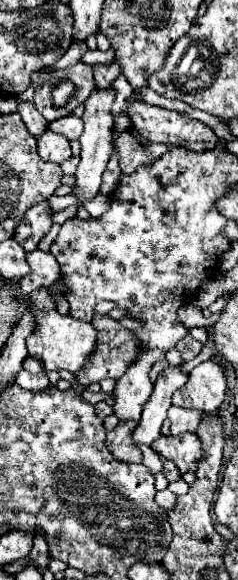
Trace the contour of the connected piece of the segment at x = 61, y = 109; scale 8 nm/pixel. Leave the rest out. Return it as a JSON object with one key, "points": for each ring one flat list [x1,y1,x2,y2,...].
{"points":[[78,63,66,69,52,69,44,83,34,93,34,105,40,115,50,123,72,115,88,95,96,89,94,67]]}

